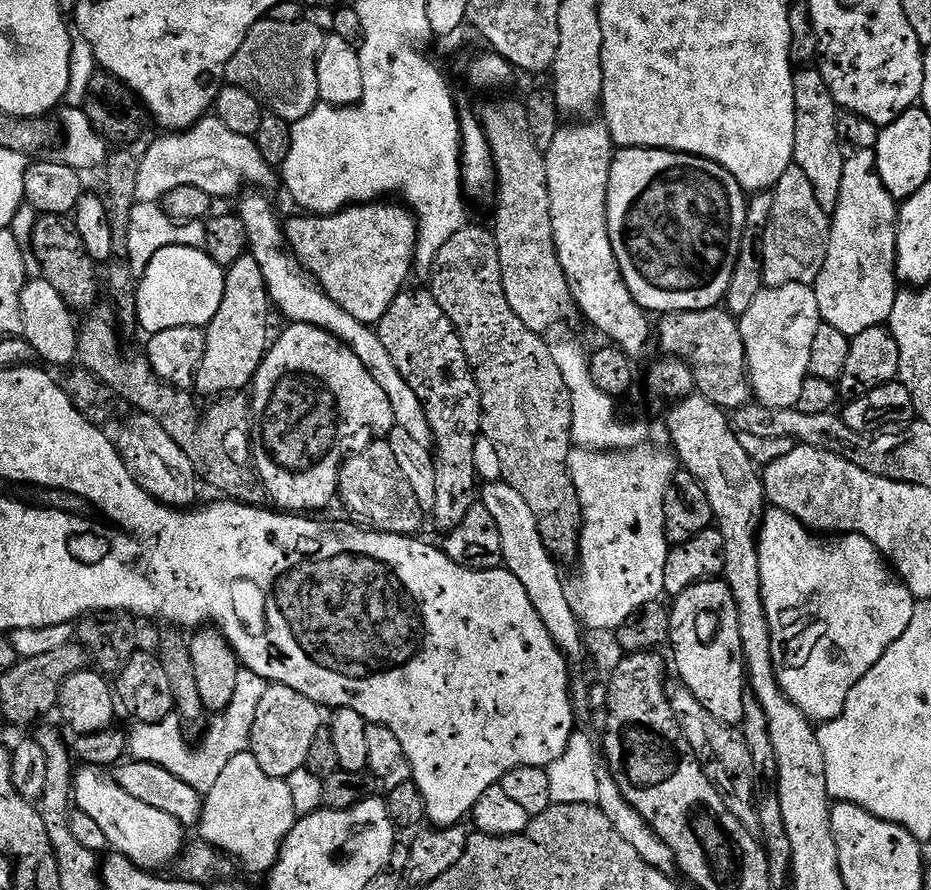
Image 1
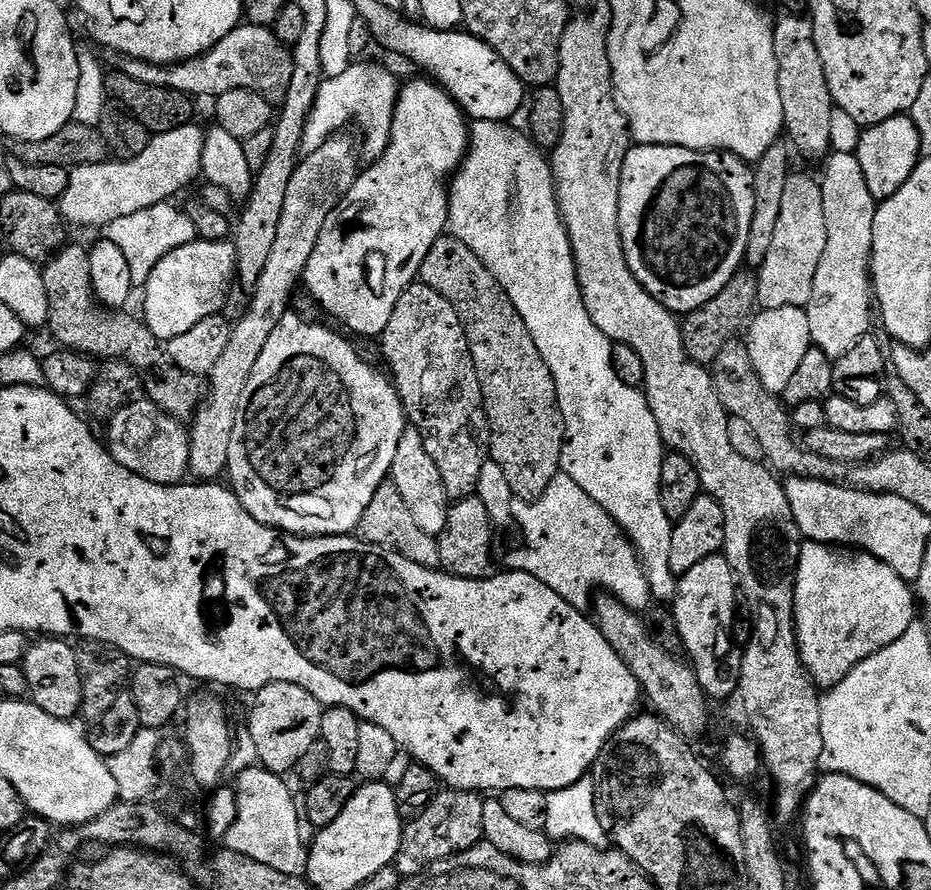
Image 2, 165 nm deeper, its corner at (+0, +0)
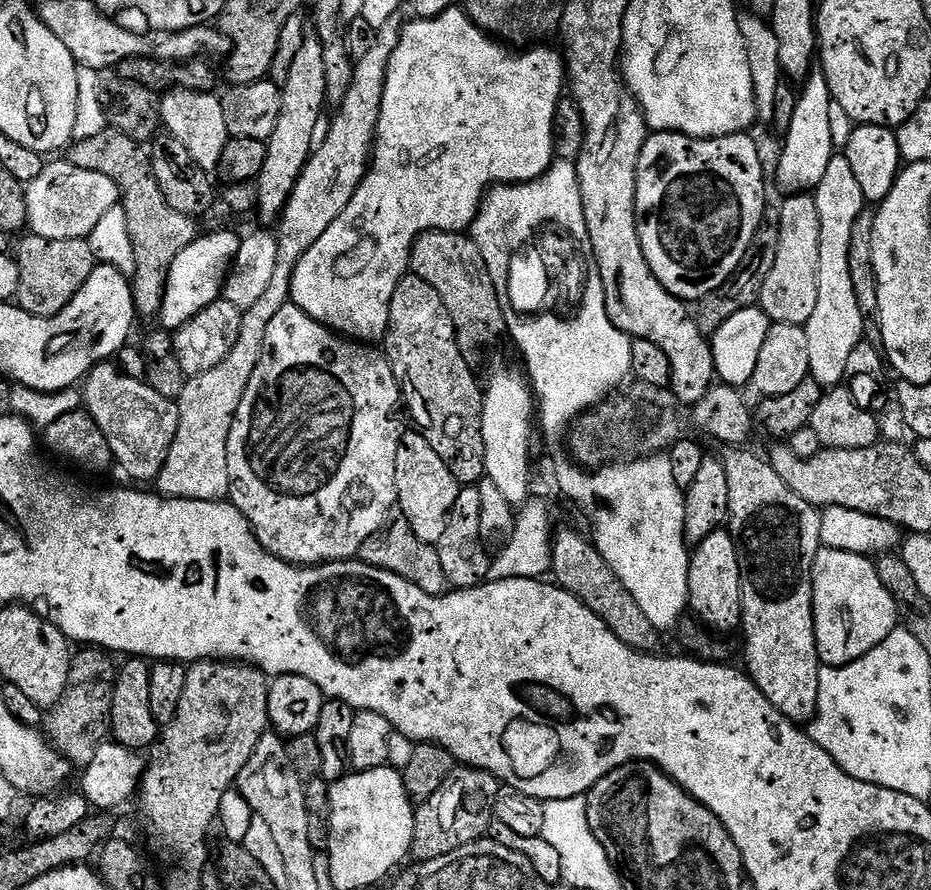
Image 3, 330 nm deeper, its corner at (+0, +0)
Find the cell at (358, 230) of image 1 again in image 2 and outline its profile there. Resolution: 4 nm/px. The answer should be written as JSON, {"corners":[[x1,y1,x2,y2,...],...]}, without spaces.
{"corners":[[428,78,420,79,424,80,412,80,401,87,386,150,367,165,365,172,363,169,357,175,354,186,350,186,340,205,326,218,326,226,318,234,318,246,314,246,310,262,306,262,302,284,308,287,307,295,338,323,360,336,383,336,386,326,390,326,390,314,398,306,398,298,402,298,411,284,417,283,430,246,445,235,450,181,468,154,470,124,463,108,439,84]]}

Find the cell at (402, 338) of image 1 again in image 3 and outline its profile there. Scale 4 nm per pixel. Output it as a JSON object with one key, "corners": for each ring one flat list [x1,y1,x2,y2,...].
{"corners":[[405,274,398,282,390,302,388,332,382,341,382,351,400,384,403,403,406,408,408,404,408,412,416,423,413,425,424,435,426,442,434,446,438,458,450,466,450,474,454,474,461,486,479,485,485,479,486,466,486,446,482,442,482,384,476,381,473,365,469,364,456,341,454,322,450,318,450,310,446,310,446,302,438,298,438,290,434,290,430,282,422,282,422,278,411,274]]}

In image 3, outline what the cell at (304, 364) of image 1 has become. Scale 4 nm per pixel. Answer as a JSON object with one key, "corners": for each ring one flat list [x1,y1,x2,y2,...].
{"corners":[[289,302,274,314,270,326,266,326,266,342,262,346,262,358,250,378,250,386,246,386,246,394,242,394,242,406,238,406,238,414,232,423,228,439,228,473,230,486,228,496,230,503,246,517,252,531,265,552,285,560,288,564,311,566,328,564,332,560,351,560,359,557,362,542,382,526,390,509,397,507,396,502,396,463,398,462,398,446,402,435,402,427,396,420,396,407,402,404,402,389,394,370,390,366,383,351,374,349,364,342,353,342,320,324,310,314,306,314,297,304]]}

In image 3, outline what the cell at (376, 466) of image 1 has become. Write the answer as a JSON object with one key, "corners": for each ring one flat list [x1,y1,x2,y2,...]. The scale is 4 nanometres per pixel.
{"corners":[[399,507,389,510,388,517,362,542,359,559,365,560,370,566,378,566,382,570,390,570,390,574,398,574,398,578,406,578,418,590,426,590,431,596,443,596,449,591,450,585,446,574,442,571,442,558,438,558,436,545,427,544,410,530,410,522,406,514,400,512]]}

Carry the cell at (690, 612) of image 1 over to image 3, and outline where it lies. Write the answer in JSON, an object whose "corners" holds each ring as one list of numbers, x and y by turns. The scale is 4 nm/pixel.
{"corners":[[731,532,710,534,691,549,688,562,688,608,691,615,717,634,732,634,741,627,740,563]]}

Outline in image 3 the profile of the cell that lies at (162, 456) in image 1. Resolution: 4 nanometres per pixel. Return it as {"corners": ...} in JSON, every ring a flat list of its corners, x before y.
{"corners":[[115,363,97,364,82,384,82,404,110,442,113,461,136,480,155,481,178,434,176,400,167,400,143,380,125,375]]}

